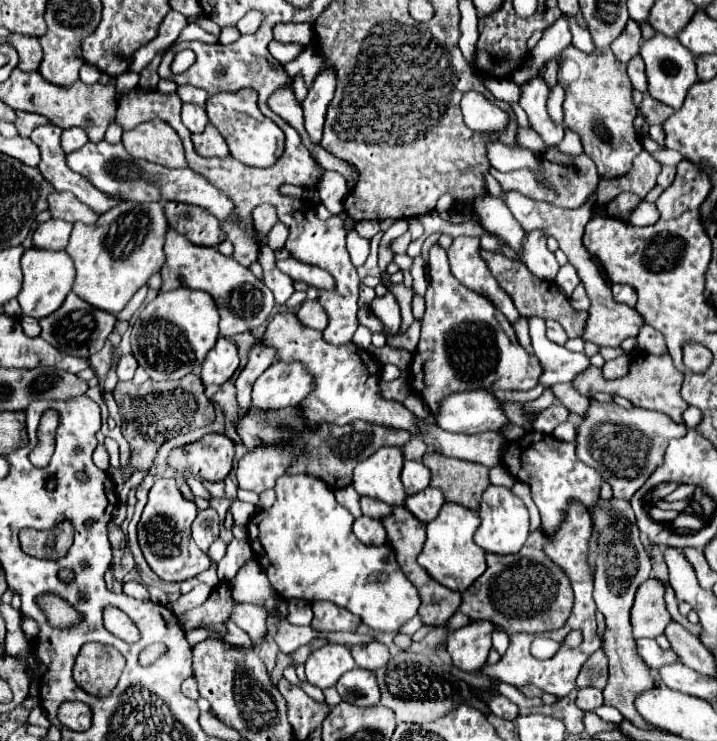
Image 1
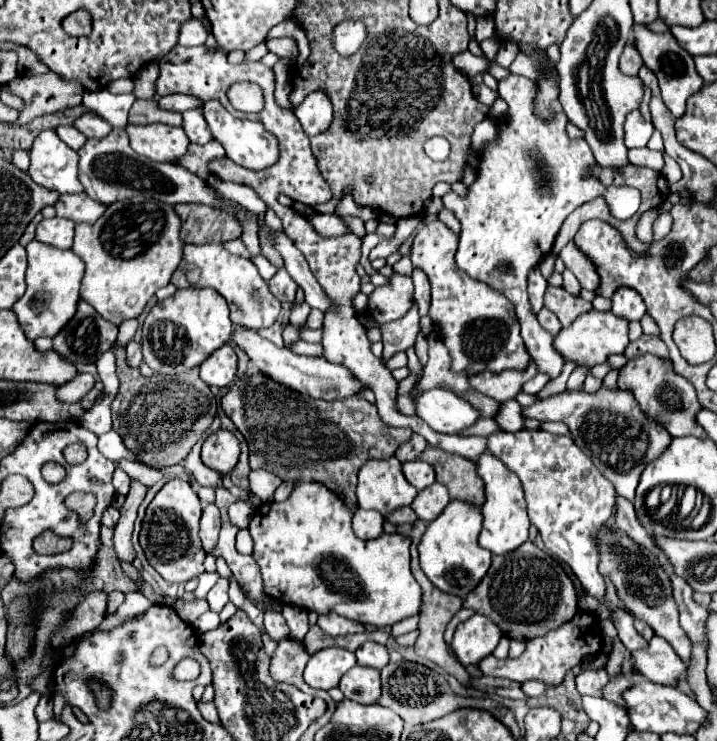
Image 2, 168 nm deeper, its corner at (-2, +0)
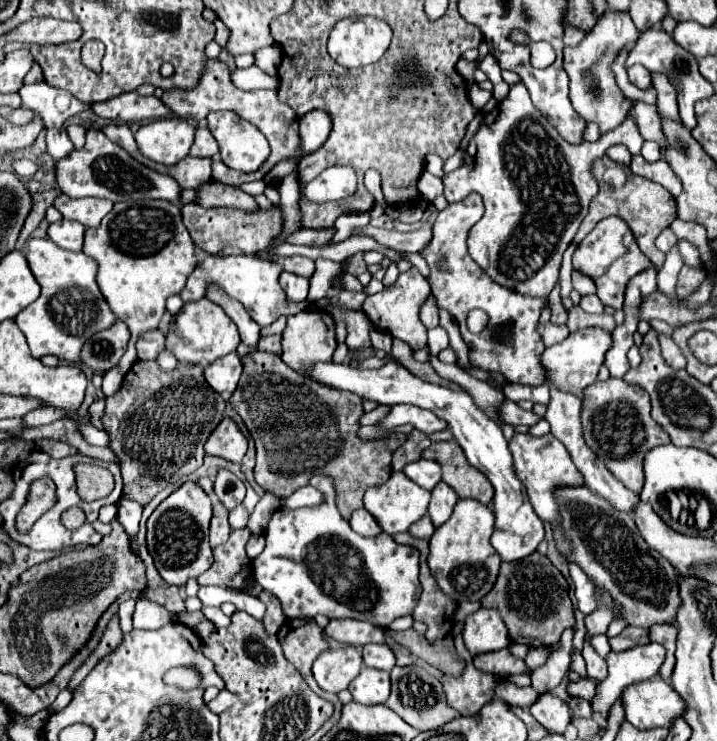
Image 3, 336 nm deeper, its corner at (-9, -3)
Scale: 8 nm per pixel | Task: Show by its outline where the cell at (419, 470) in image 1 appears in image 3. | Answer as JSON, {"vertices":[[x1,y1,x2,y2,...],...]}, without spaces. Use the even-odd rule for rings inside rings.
{"vertices":[[419,459,403,467,403,473,423,489,433,489,441,481,441,467,431,459]]}

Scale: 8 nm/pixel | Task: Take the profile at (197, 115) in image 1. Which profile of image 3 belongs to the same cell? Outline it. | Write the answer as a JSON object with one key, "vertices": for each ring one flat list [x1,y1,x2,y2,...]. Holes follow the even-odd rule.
{"vertices":[[205,125,197,127,195,143,193,143,193,147,191,147,191,155,193,155,193,157,207,157,207,159,211,159,211,157,215,157,217,153,219,153,219,147,217,147,217,141,213,139,211,131,209,131]]}

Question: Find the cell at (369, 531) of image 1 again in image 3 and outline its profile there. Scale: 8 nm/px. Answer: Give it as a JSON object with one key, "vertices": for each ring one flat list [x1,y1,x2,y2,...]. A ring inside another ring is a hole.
{"vertices":[[357,509,351,519,349,519,353,531,357,531,363,537,375,537,381,533,381,527,377,525,377,521,373,519,373,515,367,509]]}

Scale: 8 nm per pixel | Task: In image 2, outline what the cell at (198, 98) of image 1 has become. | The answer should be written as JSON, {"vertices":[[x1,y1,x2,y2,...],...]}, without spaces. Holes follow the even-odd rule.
{"vertices":[[168,94,158,100,158,106,164,110,174,110,174,112,186,112,192,108,202,108,202,102,196,96,186,96,186,94]]}

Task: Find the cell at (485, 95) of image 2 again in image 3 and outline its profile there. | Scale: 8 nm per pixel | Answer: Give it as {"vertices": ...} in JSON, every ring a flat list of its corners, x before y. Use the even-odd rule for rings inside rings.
{"vertices":[[471,83,467,87,467,95,469,95,469,101,475,109,483,109,485,103,491,99,491,91,483,91,477,83]]}

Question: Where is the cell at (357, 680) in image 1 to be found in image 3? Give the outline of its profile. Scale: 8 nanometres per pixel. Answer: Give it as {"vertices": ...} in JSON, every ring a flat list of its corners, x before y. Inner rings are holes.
{"vertices":[[363,667,361,673,351,681,349,691,353,693,353,699,361,705,375,705,385,703,389,699,389,673]]}

